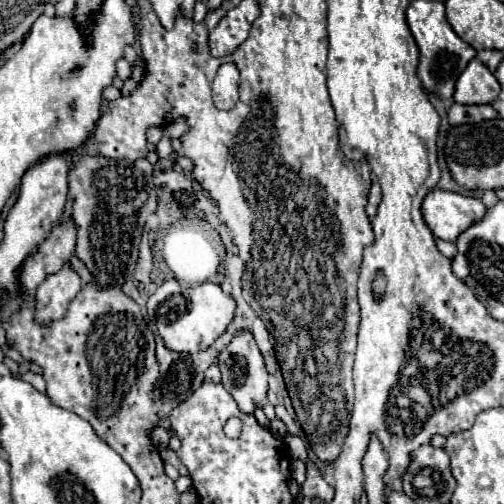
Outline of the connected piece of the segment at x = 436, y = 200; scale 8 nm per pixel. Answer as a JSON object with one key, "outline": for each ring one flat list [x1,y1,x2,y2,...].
{"outline":[[441,189,427,193,421,211,433,235,445,241,455,241,461,231,487,215,487,207,481,199]]}

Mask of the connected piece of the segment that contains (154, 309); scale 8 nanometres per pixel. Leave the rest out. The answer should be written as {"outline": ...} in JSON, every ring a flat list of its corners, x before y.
{"outline":[[169,277,163,285,149,297,147,311,155,323,165,347,179,353,199,353,207,349,217,337,225,333,233,321,237,303,231,293,225,293,217,283,201,283,195,287,181,287,177,279]]}

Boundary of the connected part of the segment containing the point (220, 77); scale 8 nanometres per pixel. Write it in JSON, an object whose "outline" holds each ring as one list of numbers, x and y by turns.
{"outline":[[231,63,221,65,215,79,213,79,213,101,215,101,215,105,219,109,231,109,239,99,237,87,239,87,237,67]]}

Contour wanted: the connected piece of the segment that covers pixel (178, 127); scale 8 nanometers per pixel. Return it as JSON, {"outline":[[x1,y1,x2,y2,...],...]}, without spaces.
{"outline":[[177,119,175,123,167,125,163,133,165,133,167,137,171,137,171,139,177,139,177,137,181,137,185,131,187,131,187,123,185,123,185,119]]}

